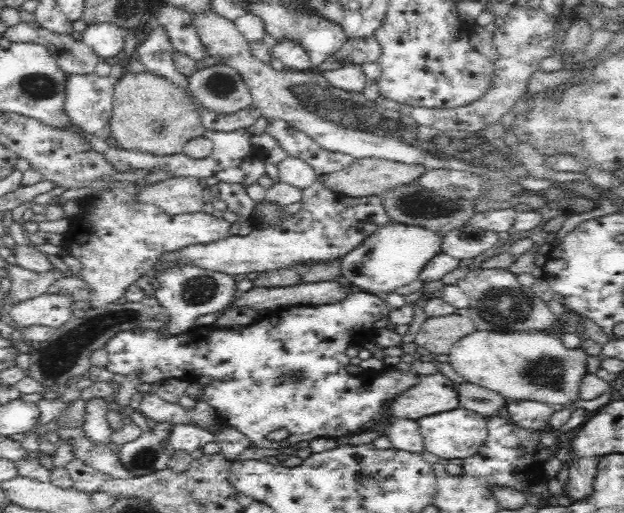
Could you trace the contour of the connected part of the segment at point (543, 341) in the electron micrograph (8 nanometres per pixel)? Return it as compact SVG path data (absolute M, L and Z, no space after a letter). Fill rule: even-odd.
M574 311L556 315L556 327L552 331L522 329L522 331L474 331L459 339L449 352L449 365L466 381L492 390L508 401L533 401L549 406L567 405L576 401L582 378L586 373L589 358L581 343L575 349L568 349L560 337L574 333L582 339L588 338L587 329L581 323L581 316Z

